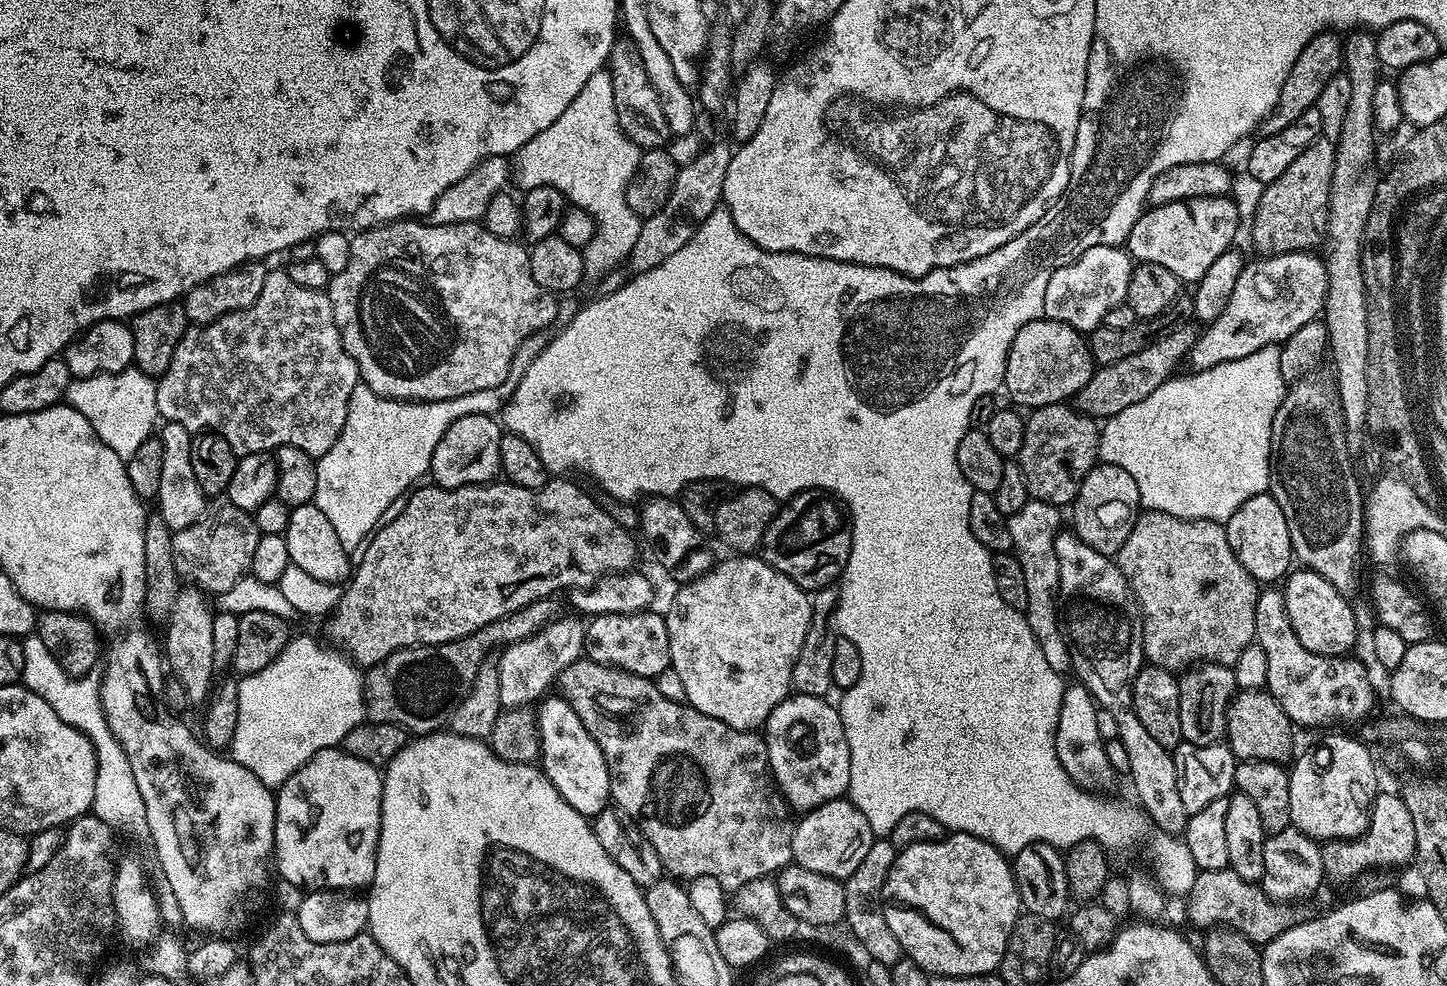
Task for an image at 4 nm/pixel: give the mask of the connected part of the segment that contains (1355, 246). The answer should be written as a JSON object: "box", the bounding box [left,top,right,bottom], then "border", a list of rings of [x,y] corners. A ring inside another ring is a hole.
{"box":[1322,30,1382,356],"border":[[[1352,30],[1349,31],[1347,33],[1347,35],[1345,35],[1343,37],[1342,40],[1342,47],[1344,50],[1344,58],[1342,61],[1342,72],[1343,75],[1346,75],[1350,78],[1350,107],[1349,109],[1346,110],[1346,123],[1343,127],[1342,130],[1342,134],[1340,135],[1340,139],[1335,141],[1335,146],[1336,146],[1336,165],[1334,166],[1334,178],[1332,179],[1332,193],[1330,194],[1330,206],[1328,207],[1328,235],[1326,237],[1326,249],[1328,248],[1328,256],[1325,255],[1323,257],[1323,262],[1324,265],[1326,266],[1326,270],[1328,271],[1328,293],[1326,294],[1326,298],[1324,299],[1324,311],[1322,313],[1322,319],[1324,324],[1326,325],[1326,327],[1328,327],[1328,341],[1327,341],[1327,351],[1329,353],[1333,352],[1334,350],[1340,350],[1341,352],[1343,352],[1343,354],[1350,356],[1350,354],[1354,354],[1356,352],[1358,352],[1358,355],[1362,356],[1365,355],[1366,350],[1367,350],[1367,310],[1366,310],[1366,294],[1367,294],[1367,290],[1364,289],[1364,280],[1363,280],[1363,262],[1361,260],[1361,256],[1360,256],[1360,251],[1363,248],[1363,236],[1364,236],[1364,231],[1366,230],[1366,222],[1367,222],[1367,216],[1370,214],[1370,210],[1371,210],[1371,204],[1374,202],[1374,196],[1375,196],[1375,188],[1376,188],[1376,183],[1377,181],[1375,179],[1373,179],[1373,177],[1370,175],[1369,169],[1366,167],[1366,165],[1369,165],[1369,160],[1372,156],[1372,152],[1374,150],[1374,142],[1377,138],[1377,135],[1375,134],[1376,132],[1376,123],[1374,122],[1374,89],[1377,88],[1378,86],[1378,82],[1381,80],[1382,78],[1382,65],[1380,63],[1380,55],[1378,54],[1378,39],[1375,35],[1373,35],[1373,33],[1371,31],[1368,30]],[[1348,180],[1350,180],[1350,184],[1354,184],[1354,186],[1348,186],[1348,188],[1346,188],[1346,192],[1344,192],[1344,194],[1346,194],[1346,196],[1344,196],[1344,200],[1342,200],[1342,198],[1340,198],[1340,192],[1342,192],[1342,182],[1348,182]]]}

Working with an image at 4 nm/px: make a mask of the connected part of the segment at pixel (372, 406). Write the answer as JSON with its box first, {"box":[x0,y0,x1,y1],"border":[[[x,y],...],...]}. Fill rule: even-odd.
{"box":[314,339,538,553],"border":[[[531,339],[521,346],[510,366],[510,374],[498,386],[494,386],[490,390],[478,390],[474,394],[466,394],[462,398],[419,402],[387,400],[385,396],[371,392],[363,382],[354,386],[354,394],[350,394],[350,406],[346,414],[346,426],[342,426],[342,434],[338,438],[338,442],[334,442],[334,446],[330,446],[330,450],[326,450],[326,454],[316,460],[318,486],[314,501],[318,510],[322,510],[322,514],[326,514],[326,518],[330,518],[330,526],[334,526],[334,534],[338,534],[338,542],[342,542],[342,546],[347,552],[355,553],[355,548],[359,549],[371,537],[377,525],[385,519],[384,511],[392,503],[395,505],[413,485],[420,482],[415,482],[415,480],[429,475],[434,446],[438,446],[438,442],[442,442],[442,434],[446,434],[446,430],[451,424],[458,422],[458,418],[466,418],[470,414],[495,417],[503,409],[504,401],[514,394],[518,382],[522,382],[522,374],[526,374],[530,362],[536,357],[538,351],[536,343],[535,339]]]}

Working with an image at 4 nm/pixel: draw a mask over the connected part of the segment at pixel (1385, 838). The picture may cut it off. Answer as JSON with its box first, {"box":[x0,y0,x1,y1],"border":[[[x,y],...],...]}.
{"box":[1320,791,1416,881],"border":[[[1381,791],[1372,803],[1372,811],[1368,813],[1368,829],[1349,840],[1323,841],[1320,844],[1320,853],[1325,877],[1337,876],[1340,880],[1351,881],[1358,874],[1377,866],[1411,865],[1416,855],[1416,839],[1414,822],[1410,818],[1410,810],[1406,810],[1406,802],[1395,791]]]}

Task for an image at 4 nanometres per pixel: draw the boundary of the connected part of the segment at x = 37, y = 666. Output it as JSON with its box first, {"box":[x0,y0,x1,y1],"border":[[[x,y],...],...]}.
{"box":[23,634,146,828],"border":[[[29,634],[23,637],[24,653],[26,654],[26,666],[24,667],[24,687],[37,692],[42,699],[50,702],[54,714],[62,718],[70,726],[74,726],[88,741],[92,743],[92,749],[96,751],[96,785],[94,786],[94,802],[92,803],[91,815],[97,816],[102,823],[109,826],[121,824],[124,828],[140,828],[146,825],[146,802],[142,802],[142,793],[138,791],[138,782],[134,780],[134,770],[130,770],[130,762],[120,745],[119,738],[113,732],[109,720],[104,713],[104,702],[101,699],[101,681],[92,674],[84,674],[77,678],[69,675],[63,666],[56,661],[52,651],[42,642],[39,634]]]}

